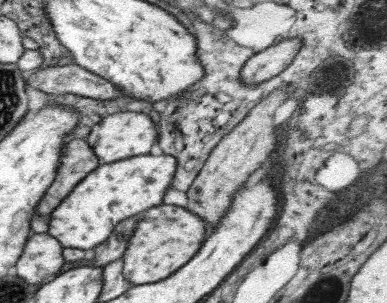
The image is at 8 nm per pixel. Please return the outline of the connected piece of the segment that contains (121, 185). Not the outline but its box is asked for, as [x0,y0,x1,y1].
[48,153,175,253]

